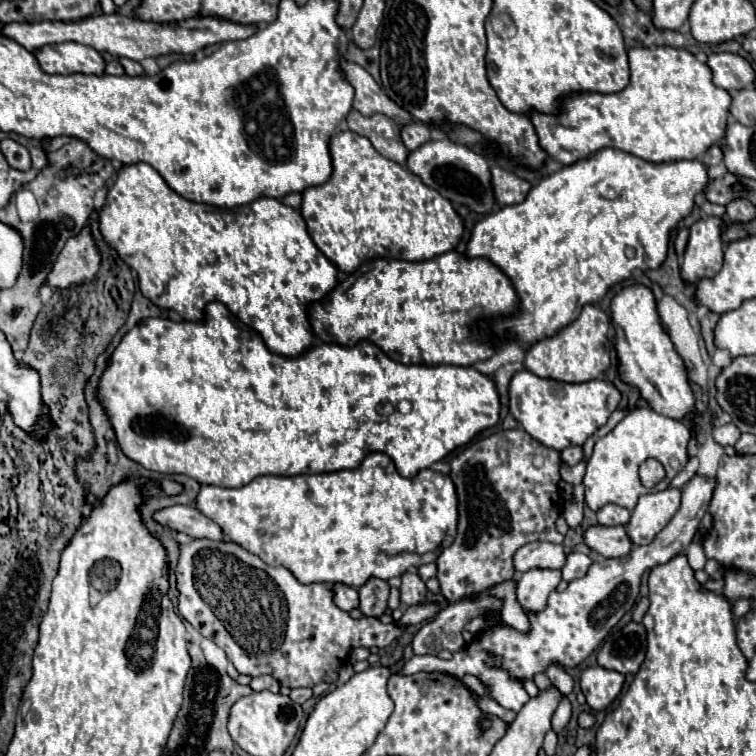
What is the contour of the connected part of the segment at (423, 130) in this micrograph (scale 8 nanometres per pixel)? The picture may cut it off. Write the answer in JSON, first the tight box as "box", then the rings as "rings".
{"box":[400,123,432,151],"rings":[[[412,123],[412,125],[404,125],[400,129],[400,135],[402,135],[402,141],[406,143],[406,147],[410,151],[414,151],[416,147],[432,141],[432,131],[424,125],[424,123]]]}

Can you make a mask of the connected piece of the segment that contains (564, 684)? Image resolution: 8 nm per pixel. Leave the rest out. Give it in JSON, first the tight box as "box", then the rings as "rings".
{"box":[546,665,574,695],"rings":[[[550,665],[550,667],[546,669],[546,675],[548,675],[548,679],[552,681],[552,685],[554,685],[562,695],[570,695],[570,693],[572,693],[572,687],[574,687],[572,677],[570,677],[562,667]]]}

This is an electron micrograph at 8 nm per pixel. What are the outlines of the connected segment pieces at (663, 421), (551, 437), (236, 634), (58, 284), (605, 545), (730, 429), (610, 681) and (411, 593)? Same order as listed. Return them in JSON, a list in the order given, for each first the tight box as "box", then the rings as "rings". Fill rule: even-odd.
[{"box":[584,407,690,511],"rings":[[[638,407],[630,411],[606,437],[598,439],[594,445],[594,453],[588,459],[588,467],[584,475],[586,505],[592,511],[598,511],[608,503],[616,503],[632,511],[640,495],[648,491],[656,493],[666,489],[672,477],[680,469],[684,469],[684,465],[688,463],[688,453],[686,453],[688,441],[690,441],[690,429],[682,421],[674,421],[670,417],[658,415],[650,407]],[[648,457],[658,459],[666,469],[666,477],[662,479],[662,483],[654,485],[652,489],[646,489],[638,479],[638,467]]]},{"box":[510,369,620,451],"rings":[[[528,369],[518,371],[510,385],[510,413],[512,417],[532,435],[536,441],[552,447],[556,451],[566,449],[568,445],[582,445],[586,437],[594,435],[598,427],[602,427],[610,413],[618,407],[620,393],[608,381],[586,381],[586,383],[564,383],[554,379],[542,379]]]},{"box":[176,539,404,689],"rings":[[[192,539],[188,543],[180,543],[178,545],[180,549],[180,557],[178,557],[178,567],[176,567],[176,587],[180,591],[178,595],[178,611],[180,615],[194,627],[198,629],[204,637],[212,639],[218,647],[224,649],[224,653],[228,655],[228,659],[234,663],[236,671],[242,673],[242,675],[250,675],[250,677],[256,677],[256,675],[272,675],[274,679],[278,679],[280,685],[284,687],[290,687],[290,689],[296,689],[296,687],[314,687],[318,683],[336,683],[338,679],[338,671],[342,667],[342,663],[348,659],[350,651],[356,649],[356,647],[388,647],[394,639],[398,639],[402,633],[404,633],[404,625],[398,625],[398,623],[388,623],[384,625],[380,619],[374,619],[374,617],[362,617],[362,619],[352,619],[350,613],[346,611],[340,611],[332,599],[332,587],[328,583],[310,583],[310,585],[304,585],[300,583],[288,569],[284,567],[272,567],[272,565],[266,565],[260,557],[256,557],[254,553],[242,549],[240,545],[236,543],[230,543],[230,541],[212,541],[212,539]]]},{"box":[44,229,100,289],"rings":[[[82,229],[78,237],[66,241],[44,285],[52,289],[68,289],[70,285],[92,281],[94,275],[98,273],[98,267],[100,267],[98,247],[94,245],[90,231]]]},{"box":[584,525,632,557],"rings":[[[594,525],[594,527],[588,527],[584,531],[584,543],[600,553],[602,557],[624,557],[632,543],[626,535],[626,529],[622,525],[616,525],[616,527],[604,527],[604,525]]]},{"box":[714,423,740,445],"rings":[[[728,423],[728,425],[722,425],[722,427],[714,427],[714,441],[716,443],[720,443],[720,445],[734,445],[736,441],[738,441],[738,437],[740,437],[740,431],[738,431],[738,427],[736,425],[732,425],[732,423]]]},{"box":[580,667,624,711],"rings":[[[588,667],[582,671],[580,687],[586,697],[586,703],[594,711],[606,709],[622,691],[624,677],[618,671],[610,671],[604,667]]]},{"box":[400,573,426,605],"rings":[[[404,573],[402,575],[402,585],[400,585],[400,599],[404,605],[416,605],[426,599],[426,585],[420,579],[418,573]]]}]

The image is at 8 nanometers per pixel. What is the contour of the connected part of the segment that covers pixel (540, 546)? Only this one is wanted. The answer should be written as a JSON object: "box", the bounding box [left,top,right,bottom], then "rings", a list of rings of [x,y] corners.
{"box":[514,541,566,573],"rings":[[[534,541],[516,551],[514,569],[518,573],[530,571],[530,569],[562,569],[564,561],[566,561],[566,555],[562,545]]]}

